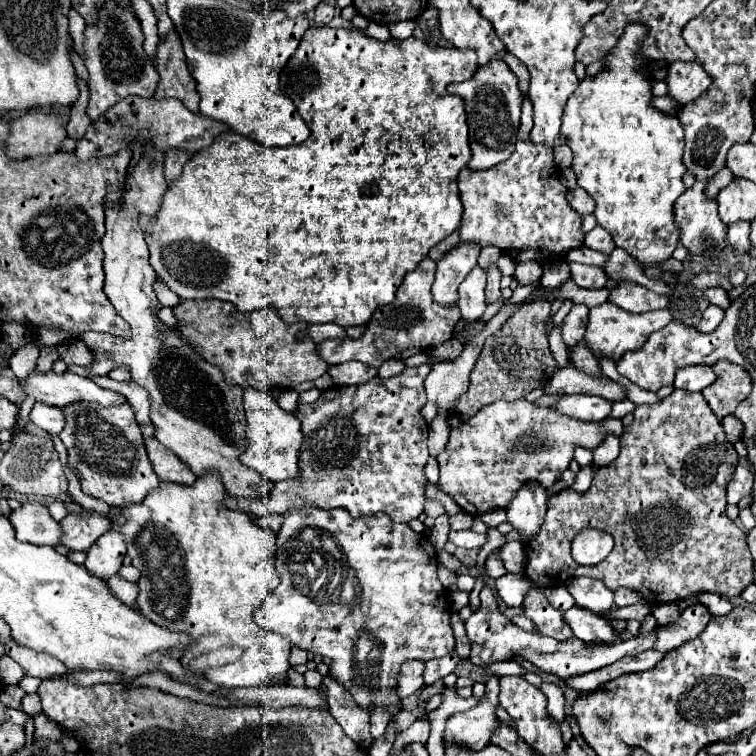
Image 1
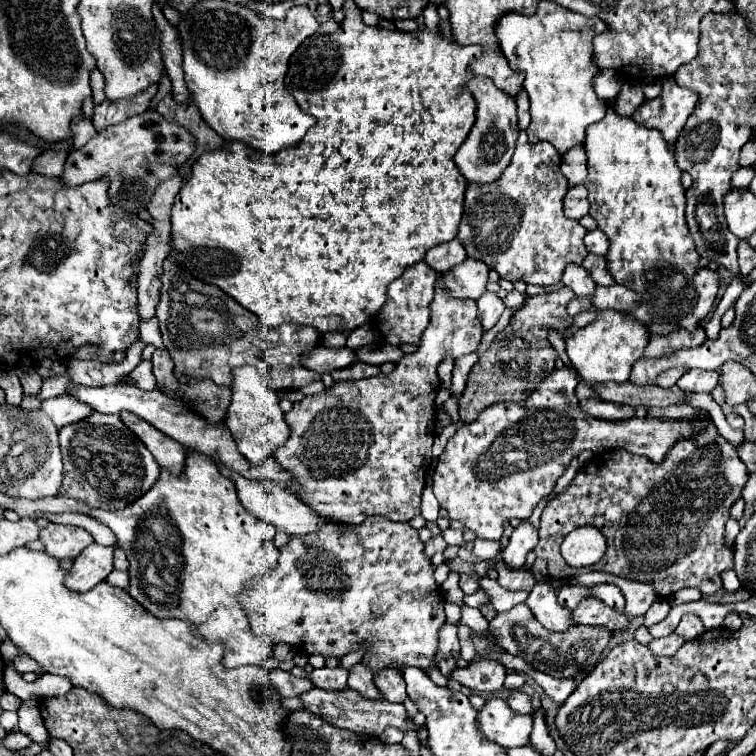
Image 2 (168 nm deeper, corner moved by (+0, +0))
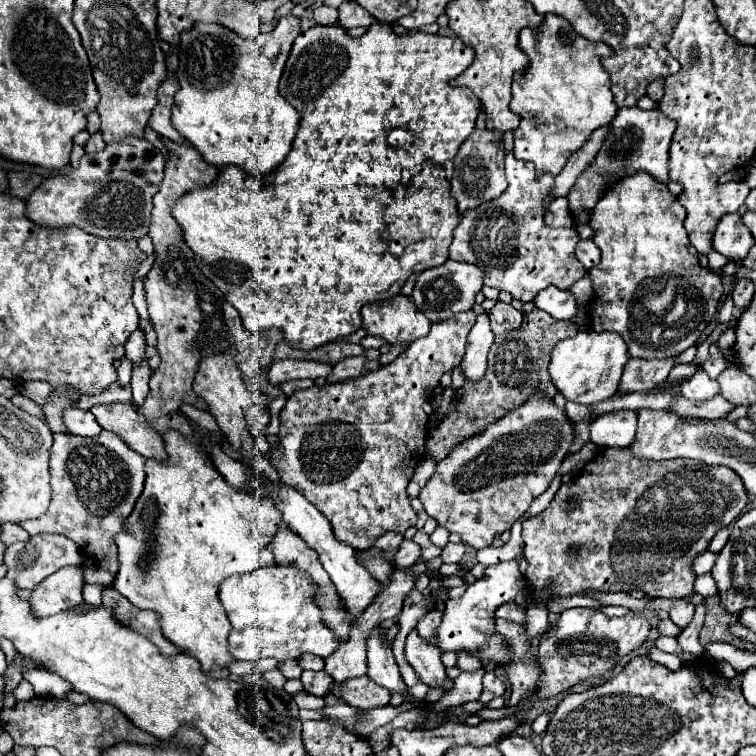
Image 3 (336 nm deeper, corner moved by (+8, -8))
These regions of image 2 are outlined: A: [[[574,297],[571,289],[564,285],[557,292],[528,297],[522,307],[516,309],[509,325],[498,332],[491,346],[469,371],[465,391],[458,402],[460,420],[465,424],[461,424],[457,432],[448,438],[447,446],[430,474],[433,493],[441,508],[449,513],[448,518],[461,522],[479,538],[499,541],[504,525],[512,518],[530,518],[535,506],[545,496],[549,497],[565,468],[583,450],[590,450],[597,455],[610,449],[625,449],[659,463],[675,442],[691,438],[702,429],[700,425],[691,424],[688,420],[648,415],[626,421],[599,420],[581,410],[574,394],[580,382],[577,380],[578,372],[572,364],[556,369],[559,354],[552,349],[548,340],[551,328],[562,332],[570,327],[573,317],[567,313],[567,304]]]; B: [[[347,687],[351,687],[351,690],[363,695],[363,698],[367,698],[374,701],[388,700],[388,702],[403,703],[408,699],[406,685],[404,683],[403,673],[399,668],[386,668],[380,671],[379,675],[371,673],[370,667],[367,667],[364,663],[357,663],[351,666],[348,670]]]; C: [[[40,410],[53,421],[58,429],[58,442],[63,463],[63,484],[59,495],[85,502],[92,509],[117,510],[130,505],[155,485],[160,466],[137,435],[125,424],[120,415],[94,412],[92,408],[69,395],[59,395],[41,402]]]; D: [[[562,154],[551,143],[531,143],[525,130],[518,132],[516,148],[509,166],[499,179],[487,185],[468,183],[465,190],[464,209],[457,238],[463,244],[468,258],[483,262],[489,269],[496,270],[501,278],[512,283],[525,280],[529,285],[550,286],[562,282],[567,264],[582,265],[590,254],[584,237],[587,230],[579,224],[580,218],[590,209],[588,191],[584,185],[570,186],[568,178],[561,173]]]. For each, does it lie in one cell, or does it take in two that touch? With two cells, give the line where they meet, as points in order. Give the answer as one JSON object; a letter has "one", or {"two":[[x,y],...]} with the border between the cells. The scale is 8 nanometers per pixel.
{"A":{"two":[[555,369],[521,401],[497,401],[494,404],[488,405],[472,421],[465,423]]},"B":{"two":[[375,676],[373,678],[374,685],[386,698]]},"C":{"two":[[93,411],[85,417],[63,425],[58,429]]},"D":{"two":[[568,186],[562,199],[563,212],[578,221]]}}

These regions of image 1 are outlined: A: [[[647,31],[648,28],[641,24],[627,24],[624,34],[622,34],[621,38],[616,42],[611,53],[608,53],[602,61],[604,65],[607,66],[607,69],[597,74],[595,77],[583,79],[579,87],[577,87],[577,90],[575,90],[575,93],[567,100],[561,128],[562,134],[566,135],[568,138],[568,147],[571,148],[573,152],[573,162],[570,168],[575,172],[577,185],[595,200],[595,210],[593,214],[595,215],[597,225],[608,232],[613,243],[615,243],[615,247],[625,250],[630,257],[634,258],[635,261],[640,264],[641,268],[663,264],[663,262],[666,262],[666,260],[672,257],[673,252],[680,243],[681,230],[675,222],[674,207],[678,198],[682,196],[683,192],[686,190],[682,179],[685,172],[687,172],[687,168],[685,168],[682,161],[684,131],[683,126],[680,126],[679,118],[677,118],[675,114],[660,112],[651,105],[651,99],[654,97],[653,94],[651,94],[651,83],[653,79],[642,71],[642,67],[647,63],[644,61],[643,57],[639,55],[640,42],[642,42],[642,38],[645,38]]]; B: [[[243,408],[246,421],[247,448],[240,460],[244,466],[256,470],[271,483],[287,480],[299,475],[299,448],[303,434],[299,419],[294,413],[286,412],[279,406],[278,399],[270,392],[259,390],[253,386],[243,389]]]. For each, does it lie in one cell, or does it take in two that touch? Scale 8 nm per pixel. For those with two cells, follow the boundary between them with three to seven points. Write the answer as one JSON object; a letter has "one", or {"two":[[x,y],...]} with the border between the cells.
{"A":"one","B":"one"}

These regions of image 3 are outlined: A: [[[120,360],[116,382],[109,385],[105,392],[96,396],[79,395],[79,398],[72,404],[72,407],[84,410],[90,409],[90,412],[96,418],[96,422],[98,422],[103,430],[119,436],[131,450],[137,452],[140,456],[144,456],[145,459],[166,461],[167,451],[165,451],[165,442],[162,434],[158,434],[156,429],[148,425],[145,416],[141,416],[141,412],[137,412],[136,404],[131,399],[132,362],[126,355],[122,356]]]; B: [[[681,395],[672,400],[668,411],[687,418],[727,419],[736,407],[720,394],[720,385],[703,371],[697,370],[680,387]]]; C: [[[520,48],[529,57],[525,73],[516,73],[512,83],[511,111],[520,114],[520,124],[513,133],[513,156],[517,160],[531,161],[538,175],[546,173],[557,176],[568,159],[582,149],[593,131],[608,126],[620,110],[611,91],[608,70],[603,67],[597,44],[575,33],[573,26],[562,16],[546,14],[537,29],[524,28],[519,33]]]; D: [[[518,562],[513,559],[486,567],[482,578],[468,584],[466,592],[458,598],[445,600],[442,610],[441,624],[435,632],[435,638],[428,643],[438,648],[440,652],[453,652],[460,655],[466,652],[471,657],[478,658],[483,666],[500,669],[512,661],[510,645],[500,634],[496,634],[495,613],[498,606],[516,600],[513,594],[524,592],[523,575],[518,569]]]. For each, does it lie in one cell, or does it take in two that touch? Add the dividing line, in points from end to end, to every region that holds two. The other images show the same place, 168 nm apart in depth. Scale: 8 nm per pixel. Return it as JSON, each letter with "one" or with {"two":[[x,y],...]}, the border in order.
{"A":{"two":[[132,401],[95,404],[90,409]]},"B":{"two":[[719,394],[717,393],[706,400],[692,400],[682,396]]},"C":"one","D":"one"}

